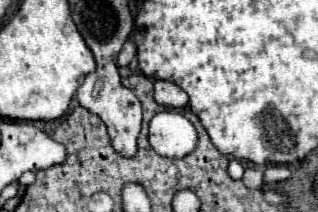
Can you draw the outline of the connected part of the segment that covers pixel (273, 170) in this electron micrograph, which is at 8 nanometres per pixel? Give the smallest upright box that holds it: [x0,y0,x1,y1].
[264,165,292,182]

